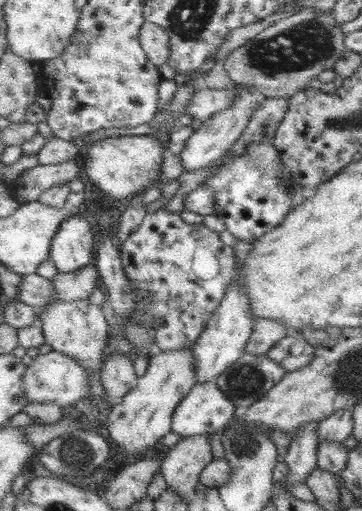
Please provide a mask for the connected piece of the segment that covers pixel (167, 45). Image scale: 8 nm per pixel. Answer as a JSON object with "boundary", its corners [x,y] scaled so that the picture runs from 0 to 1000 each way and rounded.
{"boundary":[[[406,39],[390,59],[390,84],[401,102],[434,127],[461,127],[475,112],[475,72],[464,57]]]}

